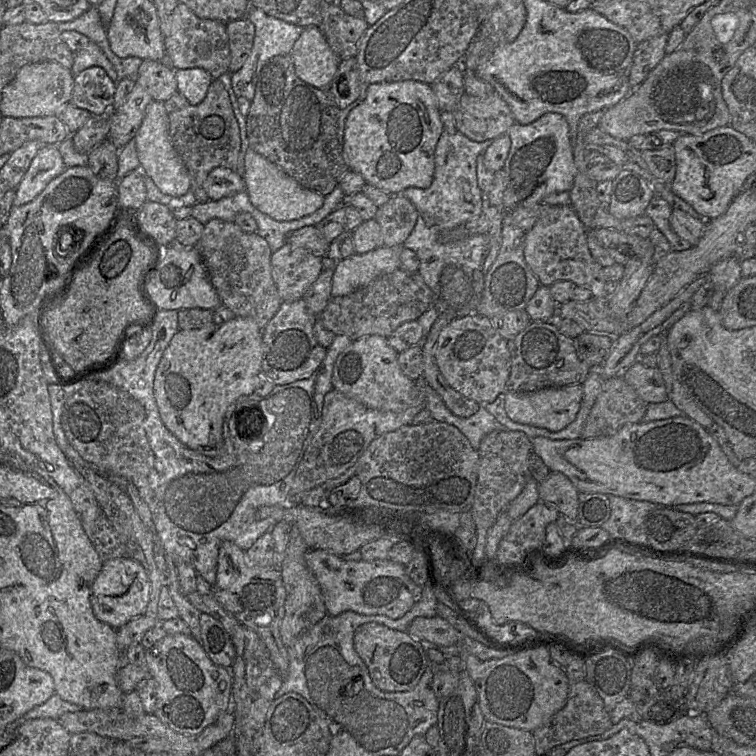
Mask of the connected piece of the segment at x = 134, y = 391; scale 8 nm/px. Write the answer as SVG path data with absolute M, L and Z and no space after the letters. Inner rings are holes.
M158 310L157 316L155 318L155 321L154 321L154 324L151 330L152 331L151 341L148 344L148 346L144 349L144 351L136 359L131 360L131 361L122 358L119 361L119 363L113 368L111 368L110 370L106 372L94 375L89 380L104 381L114 387L117 387L123 391L126 391L144 406L145 411L146 411L146 418L145 418L143 426L144 426L146 435L147 435L147 438L148 438L149 445L154 454L154 465L149 475L145 479L136 479L136 480L132 480L132 482L133 484L136 485L136 488L138 489L140 497L147 503L151 511L152 520L155 525L156 539L165 553L165 560L167 557L170 558L172 563L175 564L176 566L180 565L181 563L192 564L195 570L197 571L197 573L201 575L212 586L216 580L219 547L224 541L229 541L235 544L236 546L238 546L239 548L241 548L243 551L246 551L257 541L259 537L261 537L267 532L272 532L273 527L275 526L275 524L277 524L277 522L274 521L273 519L258 519L258 509L260 507L263 507L263 506L289 507L289 505L301 505L301 504L290 504L290 490L293 484L293 480L304 458L307 448L311 444L314 436L318 432L319 427L321 425L324 397L328 392L330 392L333 389L332 375L333 375L333 369L334 369L334 364L336 362L336 359L338 355L353 340L345 334L336 334L333 339L333 342L327 349L327 353L326 353L326 356L324 357L324 360L322 361L319 368L313 373L313 375L310 378L297 380L289 384L275 385L274 389L266 396L260 396L257 393L253 392L252 394L248 396L241 396L240 398L238 398L238 400L232 403L226 411L226 420L224 421L224 425L223 425L223 447L221 448L218 456L209 457L209 456L205 456L197 451L194 451L188 448L167 429L167 427L164 425L160 417L159 409L158 409L157 402L154 396L153 384L154 384L155 372L156 372L157 366L163 356L165 349L169 345L171 339L179 330L180 328L178 324L178 311L177 310ZM247 400L253 400L253 405L250 406L250 408L248 409L248 419L251 420L250 425L247 425L247 427L245 427L243 424L240 424L239 417L237 416L237 414L235 415L235 418L234 418L234 422L236 426L242 432L239 438L235 435L234 431L232 430L233 421L231 420L229 422L229 418L233 410L235 409L236 405L241 404L241 402L247 401Z

